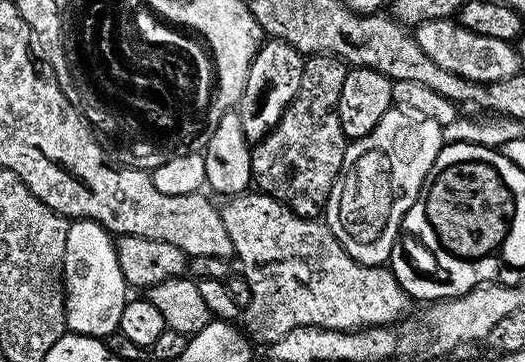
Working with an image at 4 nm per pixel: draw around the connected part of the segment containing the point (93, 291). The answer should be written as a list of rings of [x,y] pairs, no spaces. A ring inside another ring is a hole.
[[[76,219],[69,224],[62,266],[67,332],[105,340],[118,331],[128,288],[124,273],[120,273],[120,261],[116,261],[114,245],[111,232],[91,219]]]

